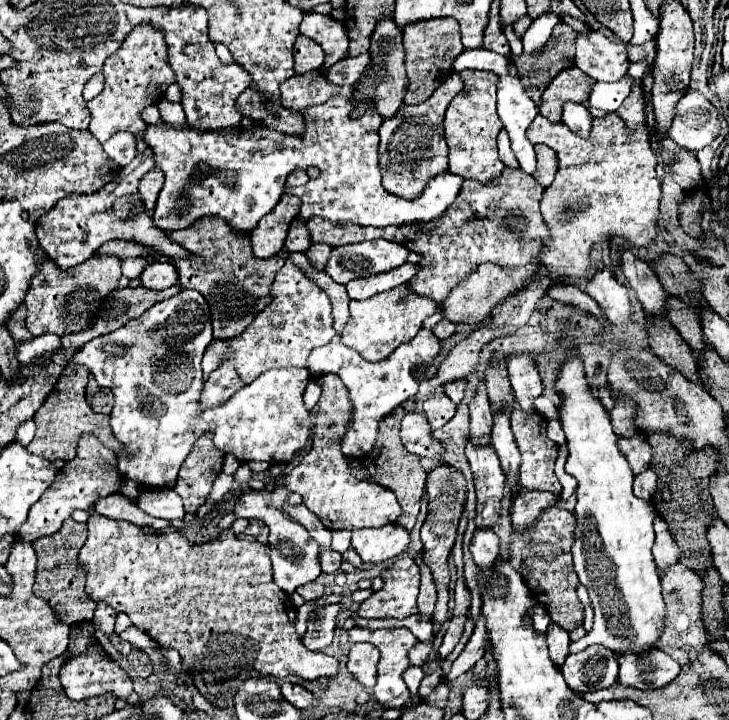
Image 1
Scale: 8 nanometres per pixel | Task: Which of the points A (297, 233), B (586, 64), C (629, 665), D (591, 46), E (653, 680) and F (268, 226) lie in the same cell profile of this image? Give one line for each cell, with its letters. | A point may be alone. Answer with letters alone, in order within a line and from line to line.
A
B D
C E
F

